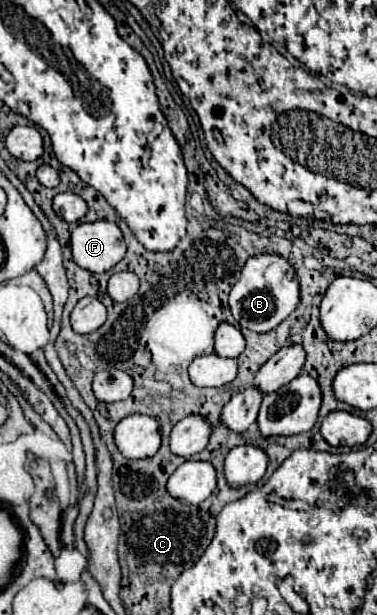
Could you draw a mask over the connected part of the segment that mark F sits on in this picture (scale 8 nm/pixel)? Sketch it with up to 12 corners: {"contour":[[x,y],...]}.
{"contour":[[107,220],[71,232],[73,262],[103,274],[123,260],[121,230]]}

